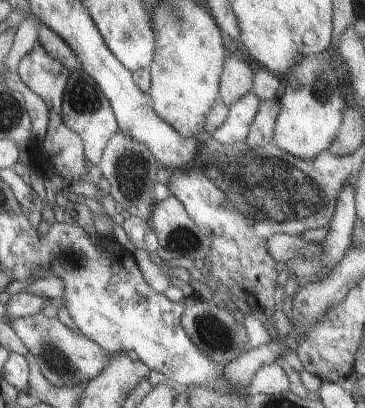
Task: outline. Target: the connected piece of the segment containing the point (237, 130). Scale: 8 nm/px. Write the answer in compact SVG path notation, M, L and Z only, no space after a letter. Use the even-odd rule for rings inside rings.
M253 92L236 100L230 106L225 122L212 133L212 138L221 144L235 144L244 141L261 103L262 100Z

